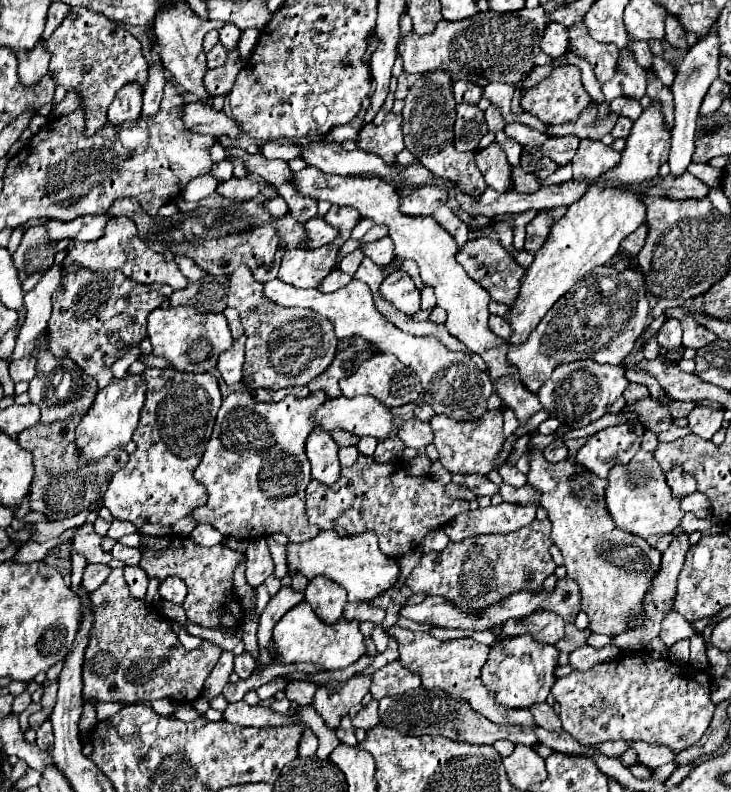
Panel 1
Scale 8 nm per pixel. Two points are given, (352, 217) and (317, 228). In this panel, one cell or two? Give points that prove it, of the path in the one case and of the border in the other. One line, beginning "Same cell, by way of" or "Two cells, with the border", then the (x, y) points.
Two cells, with the border (323, 218), (329, 225), (331, 225), (331, 227), (334, 227), (338, 231), (337, 237), (335, 237), (329, 244)

